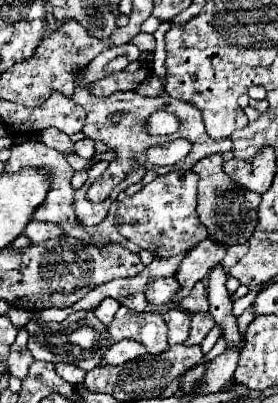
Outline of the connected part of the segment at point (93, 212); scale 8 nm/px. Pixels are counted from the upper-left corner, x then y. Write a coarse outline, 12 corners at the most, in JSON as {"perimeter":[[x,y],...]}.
{"perimeter":[[92,179],[76,191],[76,215],[82,225],[98,225],[110,207],[90,203],[86,193]]}

